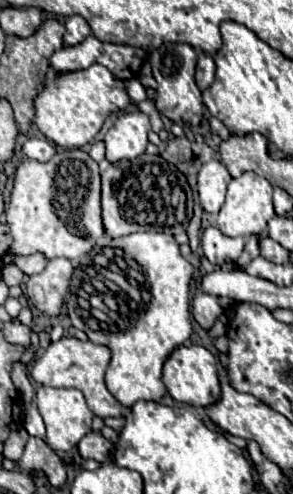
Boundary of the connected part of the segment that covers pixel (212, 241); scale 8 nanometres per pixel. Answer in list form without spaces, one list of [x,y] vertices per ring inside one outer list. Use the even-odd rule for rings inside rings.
[[[216,227],[204,229],[202,249],[212,265],[234,263],[244,249],[244,237],[226,237]]]

